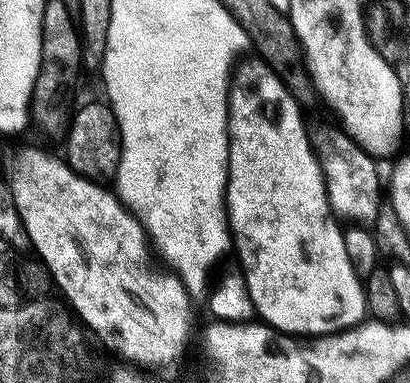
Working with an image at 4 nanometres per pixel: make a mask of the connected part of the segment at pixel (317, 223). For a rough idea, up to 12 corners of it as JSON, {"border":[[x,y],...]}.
{"border":[[227,87],[227,224],[258,320],[364,320],[296,101]]}

